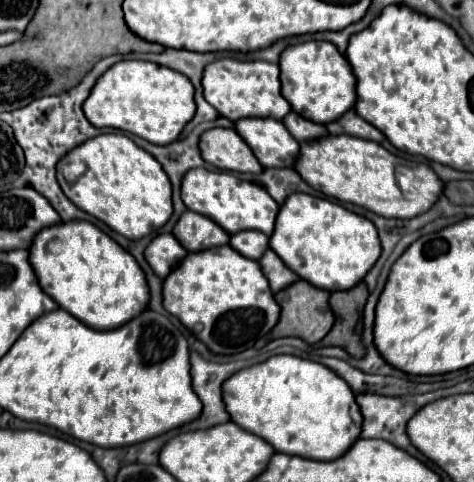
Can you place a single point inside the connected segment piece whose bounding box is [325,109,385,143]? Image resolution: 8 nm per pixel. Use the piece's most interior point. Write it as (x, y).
(349, 123)

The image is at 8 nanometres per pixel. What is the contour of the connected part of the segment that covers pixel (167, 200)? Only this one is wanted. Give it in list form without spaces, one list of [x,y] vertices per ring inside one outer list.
[[[105,133],[75,147],[57,167],[65,197],[127,239],[157,233],[171,217],[171,181],[159,161],[121,133]]]

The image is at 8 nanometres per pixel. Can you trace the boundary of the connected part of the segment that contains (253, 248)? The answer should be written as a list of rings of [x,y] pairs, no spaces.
[[[243,231],[243,233],[233,233],[231,235],[231,247],[239,251],[241,255],[259,261],[263,253],[269,249],[269,235],[261,231]]]

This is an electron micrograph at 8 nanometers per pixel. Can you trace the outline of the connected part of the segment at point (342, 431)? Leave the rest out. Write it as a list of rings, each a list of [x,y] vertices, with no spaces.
[[[275,355],[235,373],[223,383],[223,401],[231,421],[263,437],[275,451],[315,461],[345,455],[363,429],[363,415],[349,385],[325,365],[295,355]]]

